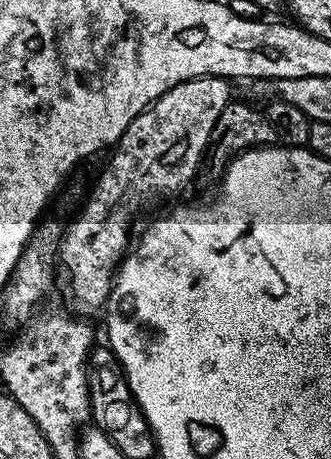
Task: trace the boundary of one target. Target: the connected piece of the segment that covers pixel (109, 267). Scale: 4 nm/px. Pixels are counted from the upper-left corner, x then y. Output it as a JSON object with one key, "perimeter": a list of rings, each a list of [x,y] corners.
{"perimeter":[[[217,75],[182,81],[174,85],[174,89],[162,93],[162,97],[158,97],[149,107],[144,108],[142,113],[138,113],[138,117],[134,117],[130,125],[126,125],[122,137],[111,148],[112,156],[109,157],[108,164],[101,169],[84,208],[77,213],[76,220],[69,227],[63,228],[60,236],[58,291],[60,287],[60,295],[73,316],[92,317],[88,315],[94,314],[96,310],[97,314],[107,304],[116,269],[130,250],[128,238],[132,235],[132,222],[135,221],[136,214],[167,195],[178,194],[195,177],[196,170],[202,167],[210,146],[208,138],[214,129],[214,121],[218,121],[218,113],[222,113],[222,109],[226,109],[226,105],[233,98],[228,87],[231,87],[229,80],[220,79]]]}

